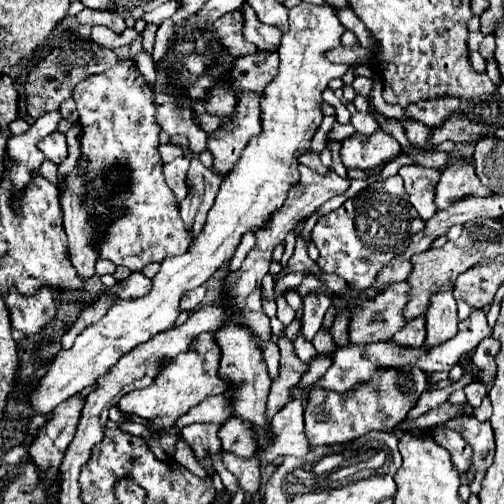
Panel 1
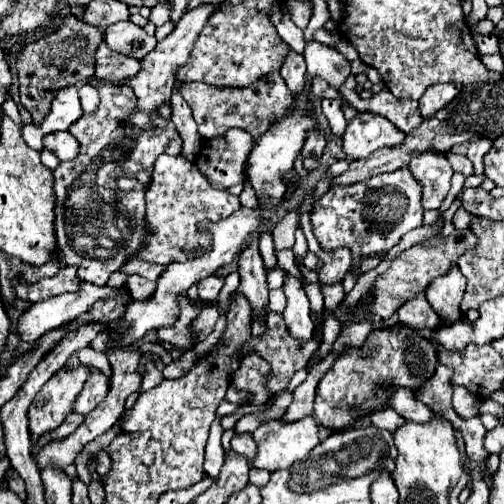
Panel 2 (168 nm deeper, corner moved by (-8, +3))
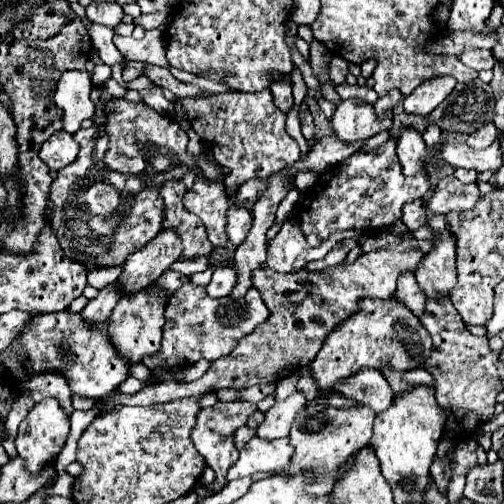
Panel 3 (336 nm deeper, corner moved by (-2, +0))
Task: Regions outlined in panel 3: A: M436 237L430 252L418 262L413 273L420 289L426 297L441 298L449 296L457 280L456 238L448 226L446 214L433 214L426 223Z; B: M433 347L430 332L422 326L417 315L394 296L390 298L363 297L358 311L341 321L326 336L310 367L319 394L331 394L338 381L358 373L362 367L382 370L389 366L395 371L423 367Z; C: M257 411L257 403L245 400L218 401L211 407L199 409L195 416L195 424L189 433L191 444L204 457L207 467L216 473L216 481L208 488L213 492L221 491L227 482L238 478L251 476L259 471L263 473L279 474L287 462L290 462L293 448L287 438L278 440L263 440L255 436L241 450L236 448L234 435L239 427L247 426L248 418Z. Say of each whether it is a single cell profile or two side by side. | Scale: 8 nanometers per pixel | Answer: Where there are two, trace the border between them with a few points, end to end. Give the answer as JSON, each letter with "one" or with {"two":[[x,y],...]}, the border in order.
{"A":"one","B":"one","C":{"two":[[239,450],[238,458],[225,474],[226,482]]}}

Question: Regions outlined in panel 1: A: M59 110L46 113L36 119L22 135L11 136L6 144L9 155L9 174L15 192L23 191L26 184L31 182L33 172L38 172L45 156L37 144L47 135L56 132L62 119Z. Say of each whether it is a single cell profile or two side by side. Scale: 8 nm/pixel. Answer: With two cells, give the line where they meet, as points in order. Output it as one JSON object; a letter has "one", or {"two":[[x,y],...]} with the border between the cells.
{"A":"one"}

